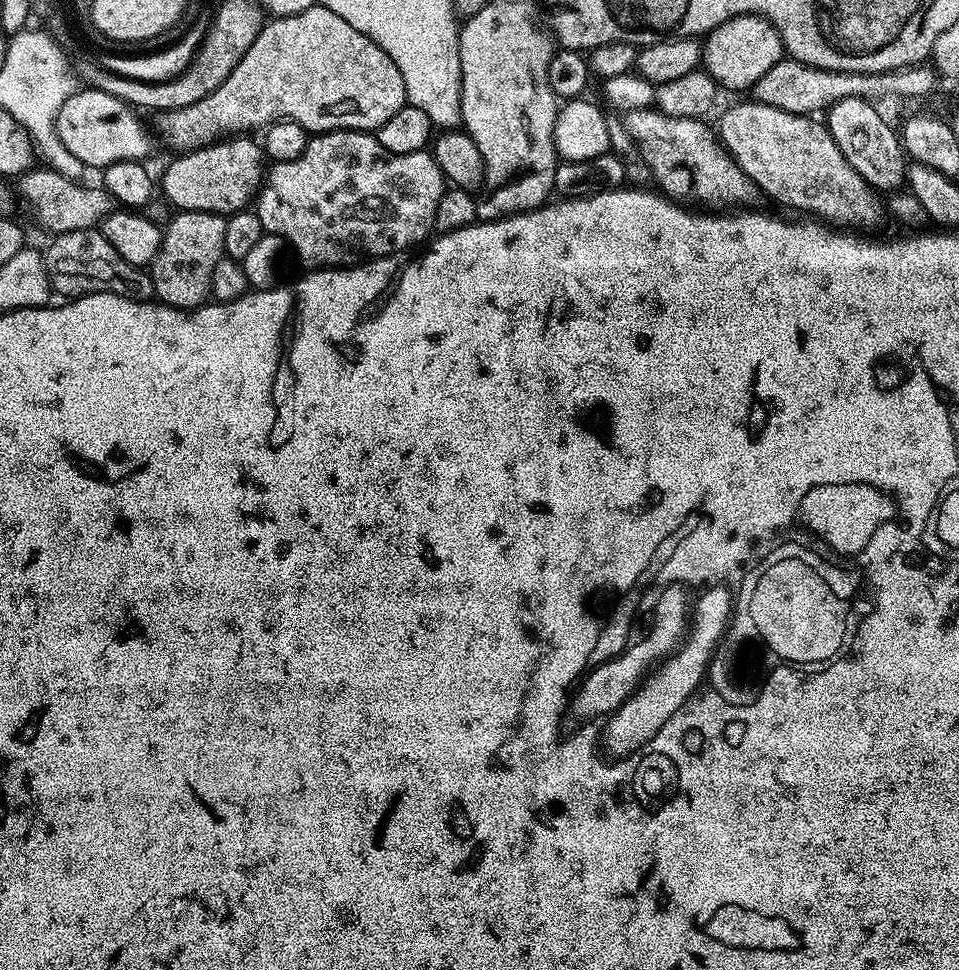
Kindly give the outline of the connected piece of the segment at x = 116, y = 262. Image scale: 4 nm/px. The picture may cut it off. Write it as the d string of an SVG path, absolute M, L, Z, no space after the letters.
M83 228L73 232L61 232L43 253L48 280L52 283L53 293L64 298L89 296L99 292L109 292L128 296L131 300L148 302L155 297L154 282L151 275L141 265L126 262L99 230Z

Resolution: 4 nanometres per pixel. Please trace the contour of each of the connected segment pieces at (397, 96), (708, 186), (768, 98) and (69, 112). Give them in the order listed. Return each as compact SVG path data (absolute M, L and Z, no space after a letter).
M314 2L293 16L269 19L258 38L254 38L254 46L242 54L242 62L234 66L230 78L226 78L218 90L202 98L202 102L194 102L194 106L167 113L168 138L174 147L180 148L176 150L204 148L229 134L248 134L251 128L263 129L273 120L293 120L310 134L337 130L372 132L406 107L407 98L402 74L398 74L398 66L394 66L390 54L366 38L366 34L358 34L358 30L354 30L350 22L338 18L334 10Z
M655 106L630 110L622 117L630 138L637 144L642 158L652 171L655 187L663 195L680 202L701 200L704 206L752 206L756 199L761 199L760 189L736 165L732 155L720 143L717 133L713 129L711 132L703 119L674 118Z
M785 58L779 60L770 70L766 70L762 78L758 78L754 89L754 95L756 95L754 100L757 104L774 106L790 114L812 116L823 113L842 98L862 98L873 102L920 100L935 90L936 78L938 79L938 72L928 62L902 66L885 72L839 72L838 70L822 70L818 66L810 66L791 58Z
M91 86L81 87L73 96L66 98L58 112L56 129L62 138L62 146L82 162L85 169L103 170L114 162L127 160L143 161L152 148L152 136L146 125L140 121L141 113L126 102L114 98Z

